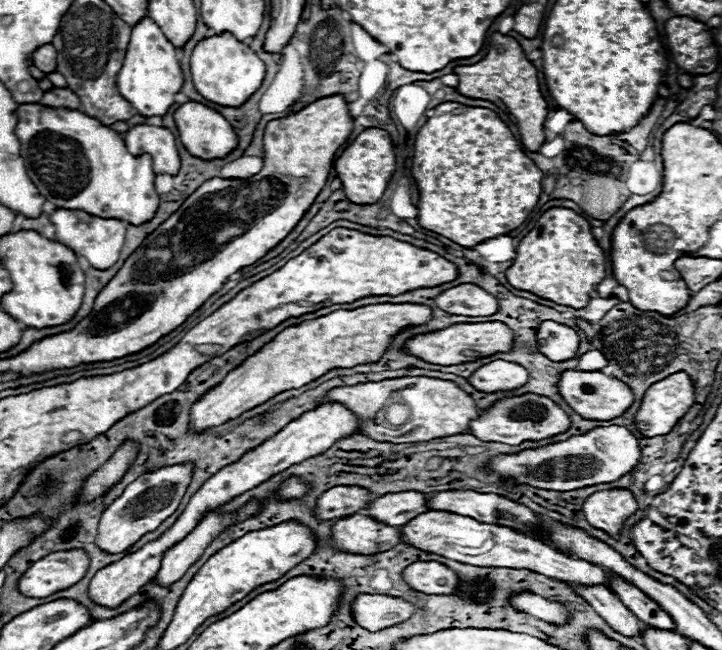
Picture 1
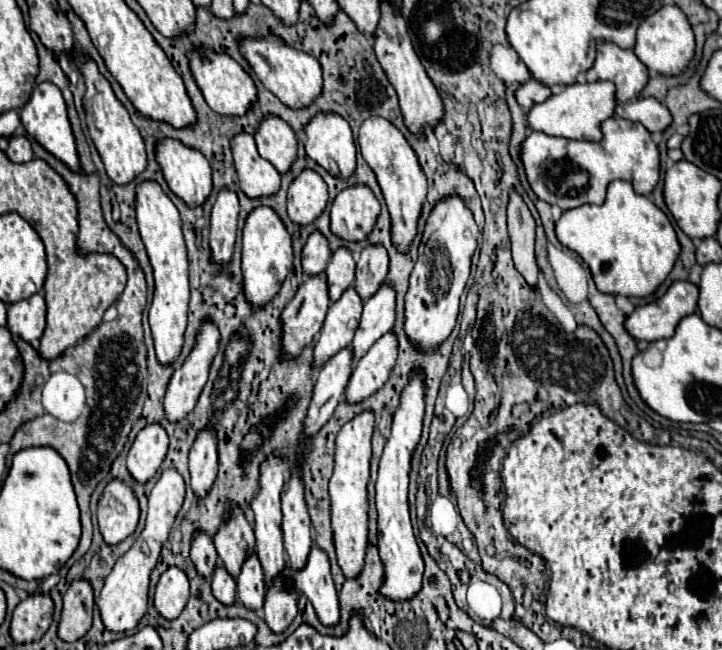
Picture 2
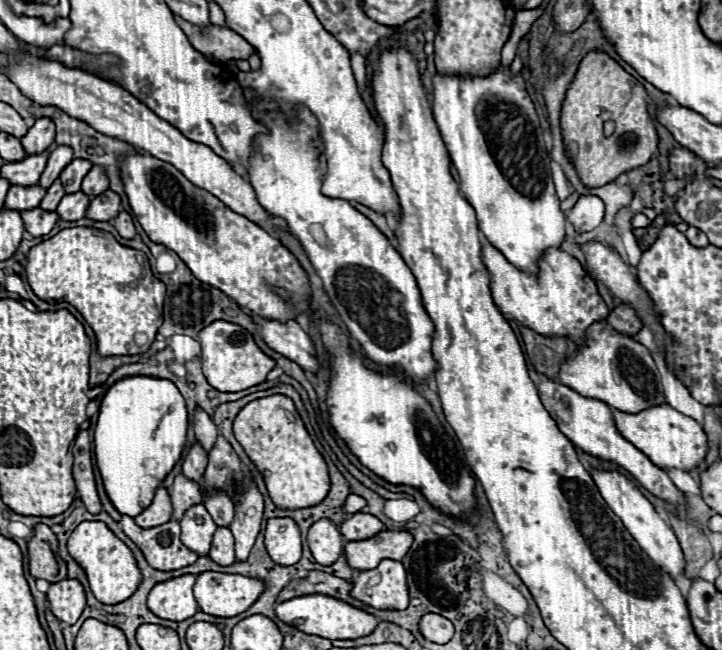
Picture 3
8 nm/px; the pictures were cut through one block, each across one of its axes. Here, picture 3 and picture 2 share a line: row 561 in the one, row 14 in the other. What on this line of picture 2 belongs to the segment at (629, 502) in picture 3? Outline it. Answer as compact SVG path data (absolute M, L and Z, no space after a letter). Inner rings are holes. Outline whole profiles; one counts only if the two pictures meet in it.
M662 6L660 10L656 10L640 24L636 32L636 44L632 50L638 56L638 60L650 70L656 70L666 76L682 72L694 54L694 34L684 12L678 6Z

